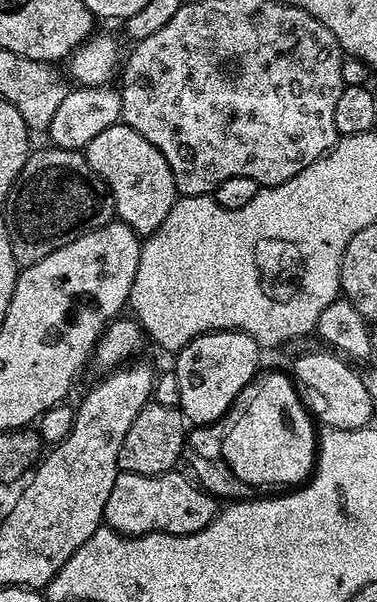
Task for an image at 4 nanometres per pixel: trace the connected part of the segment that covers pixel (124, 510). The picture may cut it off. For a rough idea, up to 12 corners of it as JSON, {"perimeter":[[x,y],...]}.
{"perimeter":[[117,473],[118,534],[193,534],[217,499],[191,477]]}

